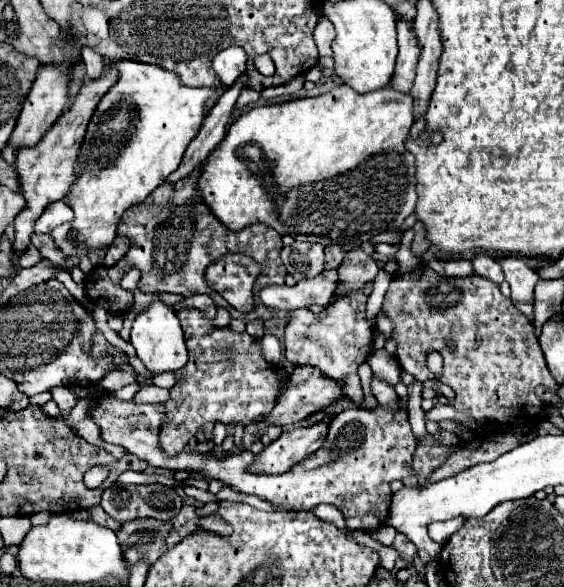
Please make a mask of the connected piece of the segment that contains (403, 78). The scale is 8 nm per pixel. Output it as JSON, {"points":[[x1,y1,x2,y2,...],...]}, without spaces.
{"points":[[398,20,398,58,396,58,396,72,392,78,394,90,408,94,414,76,416,76,416,64,418,64,418,40,412,34,410,26,404,20]]}

